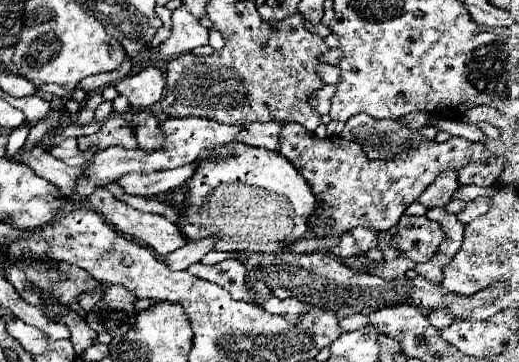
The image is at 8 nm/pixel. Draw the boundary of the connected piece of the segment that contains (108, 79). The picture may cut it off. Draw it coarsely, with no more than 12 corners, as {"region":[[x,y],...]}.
{"region":[[126,57],[118,69],[90,75],[78,87],[98,91],[126,77],[132,59]]}

